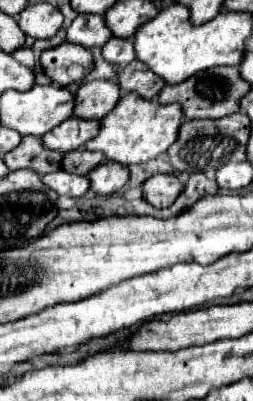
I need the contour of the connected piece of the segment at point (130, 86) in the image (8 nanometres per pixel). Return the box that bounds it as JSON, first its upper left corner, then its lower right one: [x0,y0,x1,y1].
[118,60,164,100]

